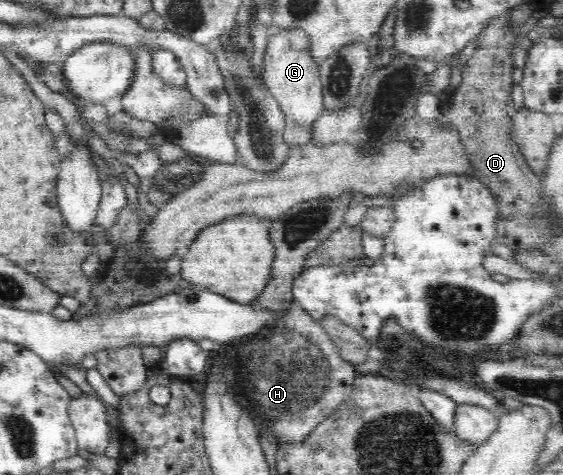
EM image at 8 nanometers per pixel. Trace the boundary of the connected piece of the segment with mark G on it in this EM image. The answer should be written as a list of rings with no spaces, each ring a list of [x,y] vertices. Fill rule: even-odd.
[[[286,29],[268,37],[264,61],[263,82],[266,84],[272,97],[278,102],[281,110],[285,112],[287,119],[293,119],[298,125],[310,125],[314,123],[325,110],[323,106],[322,84],[319,74],[319,66],[313,59],[310,50],[309,36],[303,29]]]

